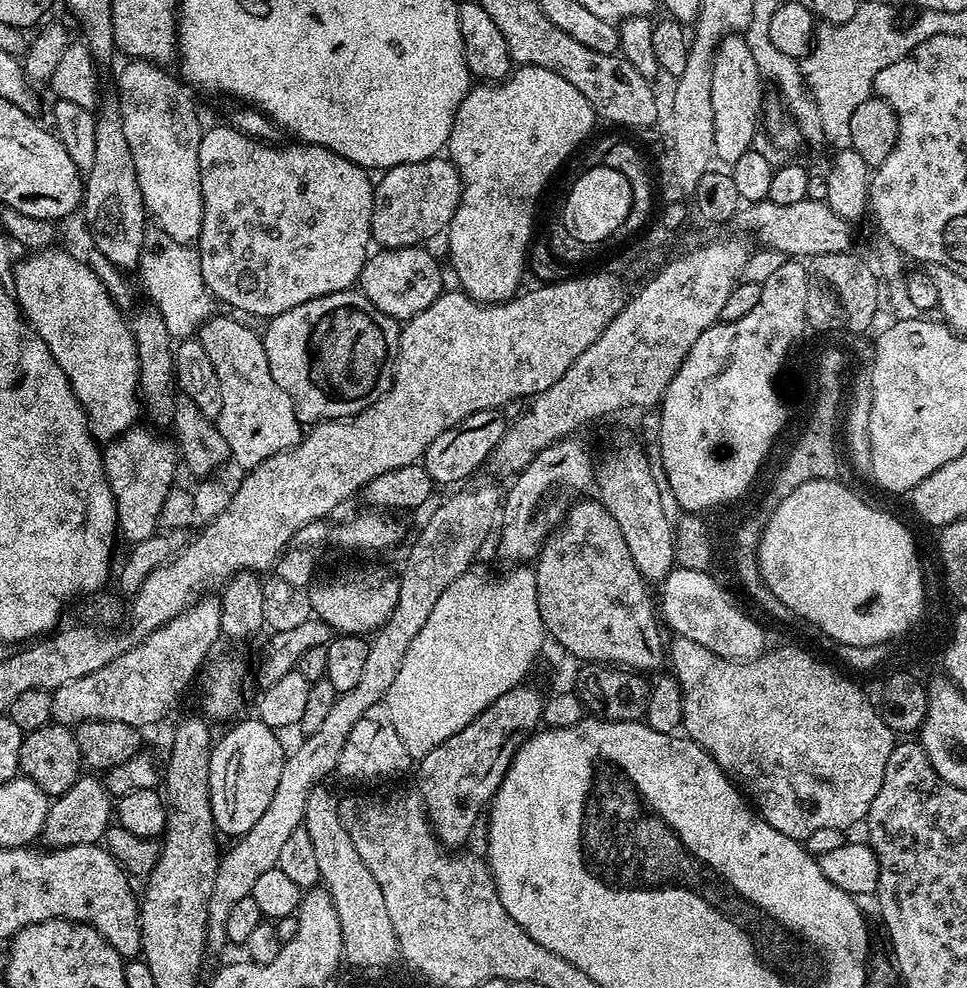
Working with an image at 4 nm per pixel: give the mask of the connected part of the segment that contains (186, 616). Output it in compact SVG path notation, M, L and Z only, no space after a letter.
M209 594L196 601L182 614L170 618L166 626L154 630L143 644L135 644L130 650L118 654L102 670L94 670L94 674L86 674L82 678L74 678L74 682L66 682L66 686L58 686L52 692L52 719L57 724L75 726L86 720L113 720L126 722L130 726L144 730L147 724L156 724L176 704L176 699L184 687L196 676L196 671L205 667L206 661L213 655L212 647L222 640L220 619L222 610L220 601Z

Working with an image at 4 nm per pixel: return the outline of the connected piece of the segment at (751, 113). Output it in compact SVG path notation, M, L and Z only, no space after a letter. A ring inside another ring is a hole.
M733 34L725 36L716 47L716 53L712 59L712 82L710 84L710 102L714 106L714 150L715 159L720 160L721 165L730 166L742 158L753 147L758 135L758 129L762 124L762 108L760 112L760 102L763 100L765 85L758 70L758 62L754 62L754 54L750 54L750 46L743 35Z

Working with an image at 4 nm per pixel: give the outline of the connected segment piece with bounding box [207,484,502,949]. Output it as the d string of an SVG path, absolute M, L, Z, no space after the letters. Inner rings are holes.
M480 484L477 488L464 488L461 487L459 490L461 492L456 492L453 494L449 500L444 500L441 502L440 505L437 506L436 509L432 512L432 517L429 518L428 521L424 524L424 529L421 530L420 533L416 536L416 541L412 544L412 549L408 552L408 557L404 560L404 569L401 572L398 572L398 579L400 581L400 589L398 590L398 602L397 606L395 606L393 613L390 614L389 620L385 622L383 627L377 629L374 635L371 637L369 646L368 646L368 653L366 654L366 663L364 669L362 670L362 679L358 681L357 684L354 686L354 690L346 690L345 692L339 693L335 697L336 701L333 702L332 705L328 708L328 713L325 714L324 717L320 720L320 725L317 726L316 729L313 730L312 733L309 734L308 737L305 738L304 741L301 742L300 745L297 746L296 749L289 751L287 755L284 757L284 765L282 766L282 774L278 777L278 787L274 790L274 799L270 801L270 806L266 806L265 812L262 814L262 818L258 818L258 822L254 822L254 826L250 826L250 830L246 830L246 834L242 837L239 837L235 841L236 844L233 846L232 849L225 851L220 858L220 865L218 866L218 874L214 874L214 890L210 890L210 902L208 903L208 942L207 947L209 949L212 948L220 948L225 947L228 944L228 935L226 934L226 921L228 919L228 915L230 915L232 907L234 907L237 902L242 902L242 898L246 898L247 896L252 895L252 887L254 886L254 882L257 881L259 877L266 870L270 870L271 868L277 867L280 862L280 855L282 854L282 845L290 839L290 834L294 834L294 830L296 828L301 827L304 822L304 814L306 812L306 802L307 798L309 798L311 792L317 785L321 783L324 779L323 776L328 776L337 771L337 764L339 762L339 755L342 754L342 748L346 744L347 739L350 738L351 731L354 730L354 726L358 721L365 716L369 715L370 710L375 709L372 708L375 706L376 703L383 701L385 697L387 697L388 691L390 690L390 685L394 682L395 675L398 674L398 666L402 666L402 658L406 658L406 650L410 650L410 642L414 642L415 635L418 634L418 630L422 630L423 623L426 622L426 618L430 618L430 610L434 610L434 605L437 604L438 598L442 598L442 590L446 590L446 586L450 586L450 582L454 582L458 578L462 578L462 574L466 574L469 570L473 567L472 564L476 560L476 555L480 552L480 547L483 546L484 543L488 540L488 535L493 535L494 529L497 527L498 524L498 517L502 511L502 492L499 492L498 489L495 488L492 484Z

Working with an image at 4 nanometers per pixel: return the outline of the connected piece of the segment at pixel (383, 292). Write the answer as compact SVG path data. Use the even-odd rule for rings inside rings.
M427 247L385 248L369 255L358 281L359 291L382 314L390 314L390 318L407 322L417 316L426 306L430 306L445 291L444 276L440 273L440 264L427 252Z

